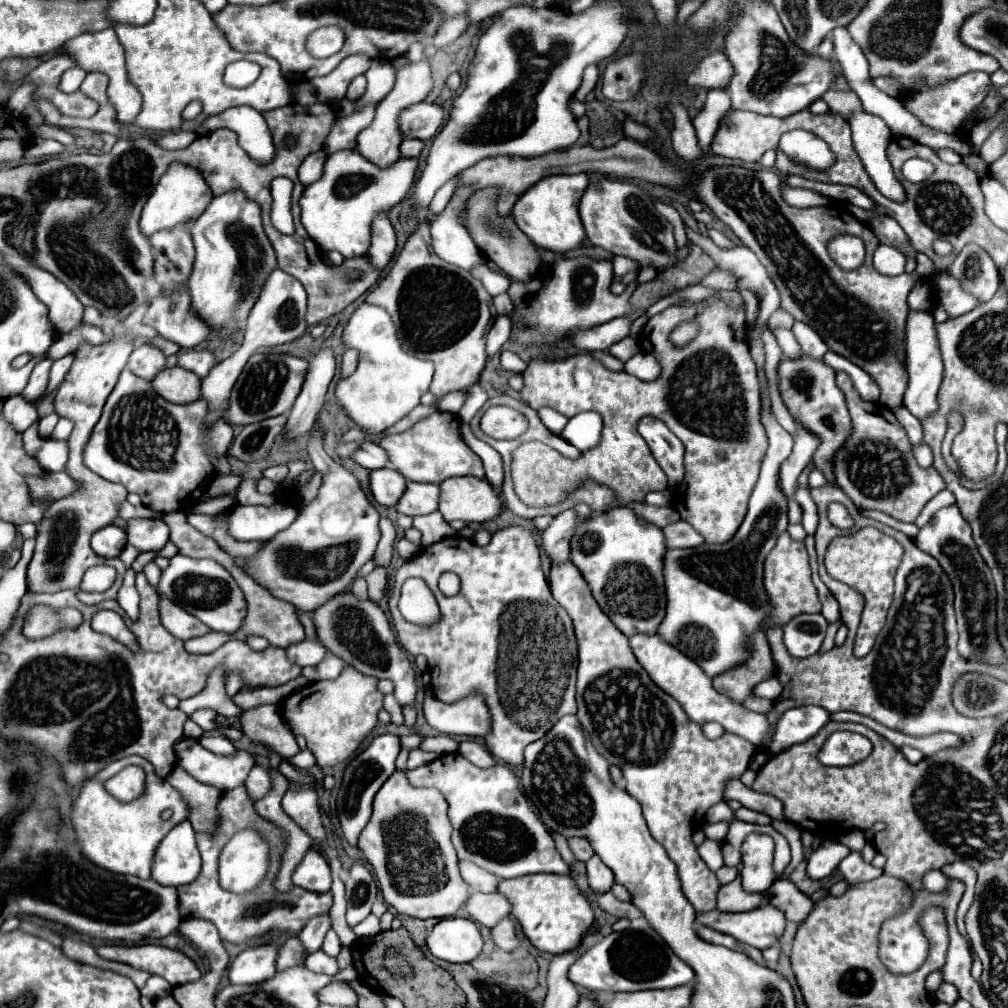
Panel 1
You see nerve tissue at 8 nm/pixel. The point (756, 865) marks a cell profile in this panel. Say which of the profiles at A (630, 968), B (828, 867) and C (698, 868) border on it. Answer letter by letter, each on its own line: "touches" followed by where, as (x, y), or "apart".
A: apart
B: apart
C: apart

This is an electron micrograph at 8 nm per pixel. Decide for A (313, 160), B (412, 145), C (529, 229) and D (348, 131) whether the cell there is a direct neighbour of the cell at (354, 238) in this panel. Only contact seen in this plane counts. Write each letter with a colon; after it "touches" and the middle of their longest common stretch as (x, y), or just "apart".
A: touches (321, 174)
B: touches (411, 157)
C: apart
D: touches (341, 149)

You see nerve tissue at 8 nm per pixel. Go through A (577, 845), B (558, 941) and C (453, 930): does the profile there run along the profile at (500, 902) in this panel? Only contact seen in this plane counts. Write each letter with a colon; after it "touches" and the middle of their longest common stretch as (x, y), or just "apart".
A: apart
B: touches (508, 900)
C: touches (474, 920)

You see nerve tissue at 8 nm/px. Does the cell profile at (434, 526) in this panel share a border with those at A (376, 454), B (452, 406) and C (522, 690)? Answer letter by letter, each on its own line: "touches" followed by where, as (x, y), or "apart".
A: apart
B: apart
C: touches (439, 540)

